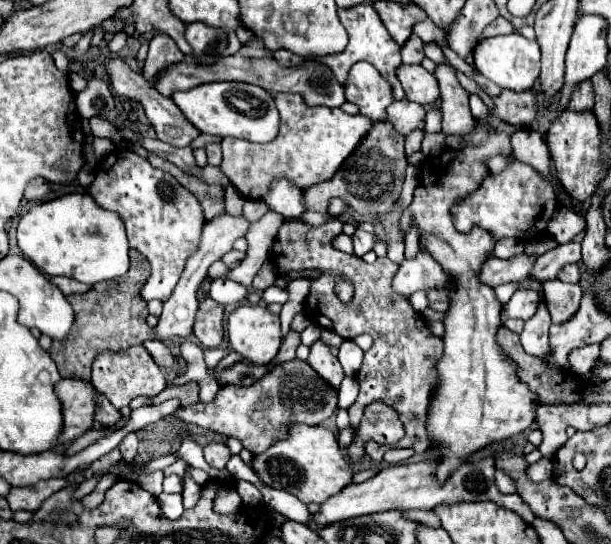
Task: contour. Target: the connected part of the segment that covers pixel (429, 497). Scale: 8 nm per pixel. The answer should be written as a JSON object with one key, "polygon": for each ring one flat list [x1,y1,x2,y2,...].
{"polygon":[[484,458,480,462,466,462,458,470,454,470,444,482,436,480,436,466,438,460,424,460,416,464,396,464,384,468,378,476,362,482,362,484,350,484,336,496,328,498,320,508,320,514,314,516,316,526,326,526,332,522,364,516,364,514,376,514,384,510,432,510,438,504,458,504,458,502,482,502,490,500,496,502,502,508,508,508,528,524,532,524,534,514,532,510,518,498,518,494,502,494,494,482,494,460]]}

